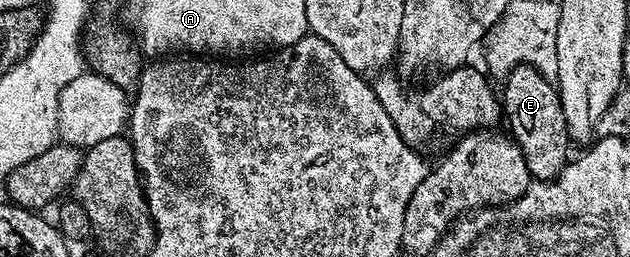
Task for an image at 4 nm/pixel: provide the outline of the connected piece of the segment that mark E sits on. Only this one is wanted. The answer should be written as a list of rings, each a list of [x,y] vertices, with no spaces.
[[[534,66],[515,67],[505,75],[503,85],[503,118],[506,123],[509,121],[508,133],[527,162],[530,179],[552,182],[566,166],[571,147],[571,139],[563,120],[561,96],[557,93],[556,85],[547,81]]]

